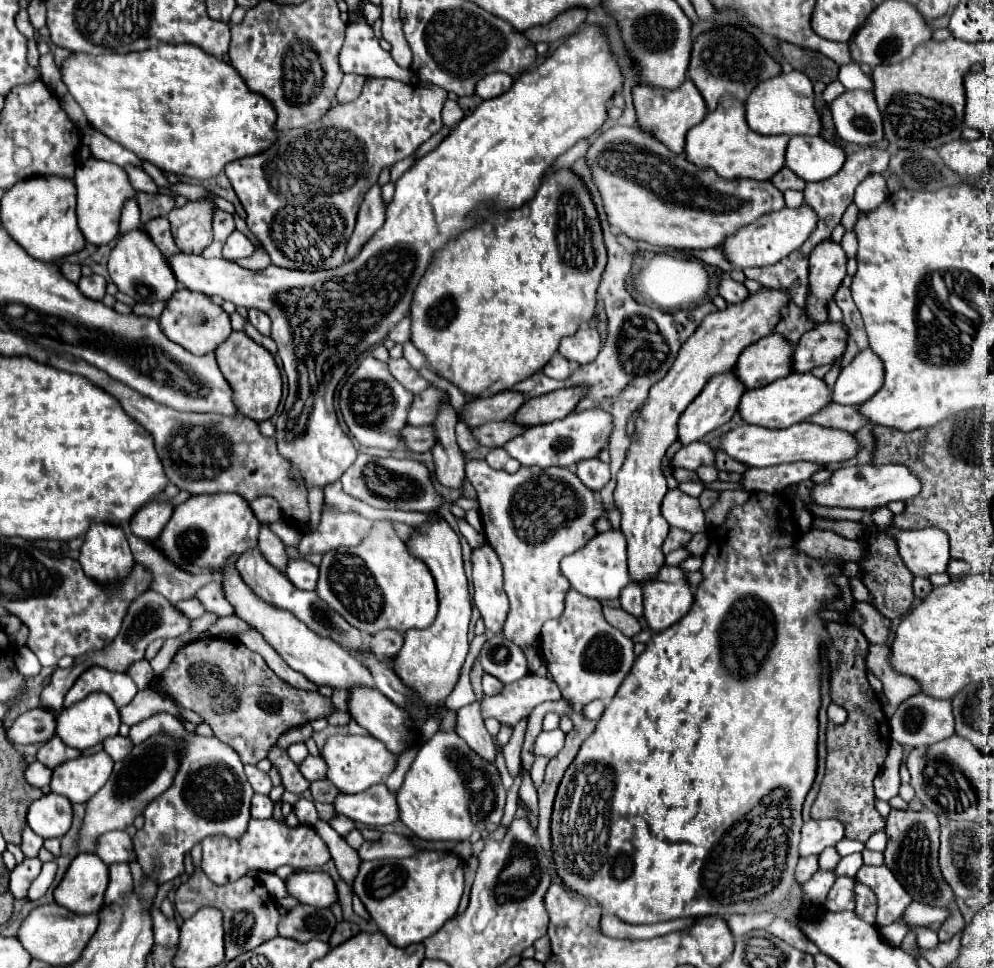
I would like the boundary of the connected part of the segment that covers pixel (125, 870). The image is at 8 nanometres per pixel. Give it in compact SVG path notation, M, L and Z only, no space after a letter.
M116 863L116 865L108 865L110 867L110 883L108 883L108 889L106 889L106 897L104 897L104 903L106 905L116 905L120 901L120 897L130 889L132 885L132 873L130 873L130 867L124 863Z

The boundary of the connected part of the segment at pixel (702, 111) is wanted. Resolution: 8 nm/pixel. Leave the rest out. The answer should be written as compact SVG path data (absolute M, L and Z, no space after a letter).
M690 79L684 81L682 87L676 91L636 85L632 89L632 99L634 99L638 127L644 129L646 133L652 133L662 145L672 149L672 153L684 151L684 139L686 139L688 129L698 125L706 115L706 103Z

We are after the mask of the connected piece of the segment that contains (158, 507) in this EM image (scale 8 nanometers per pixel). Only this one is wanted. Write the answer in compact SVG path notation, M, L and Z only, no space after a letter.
M152 501L146 503L130 521L130 529L134 535L138 535L140 539L146 541L154 541L158 539L160 531L164 529L164 525L168 523L168 519L174 513L174 505L170 503L162 503L162 501Z

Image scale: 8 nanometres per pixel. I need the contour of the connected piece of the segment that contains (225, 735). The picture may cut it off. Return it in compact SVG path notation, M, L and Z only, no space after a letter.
M200 639L192 641L188 645L182 645L178 653L172 659L172 665L162 677L162 685L168 695L172 695L182 707L198 713L214 731L214 735L234 747L240 753L242 763L256 765L260 759L268 757L268 749L276 743L276 739L298 725L304 725L314 719L328 719L330 713L336 709L336 705L330 701L330 697L320 695L318 691L300 691L292 689L286 681L282 681L264 661L262 655L250 651L240 641L228 641L228 639Z

